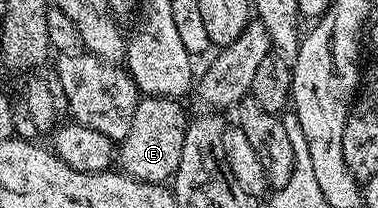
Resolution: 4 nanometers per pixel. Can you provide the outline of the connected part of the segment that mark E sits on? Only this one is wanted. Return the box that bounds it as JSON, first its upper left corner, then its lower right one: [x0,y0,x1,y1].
[117,96,189,183]

